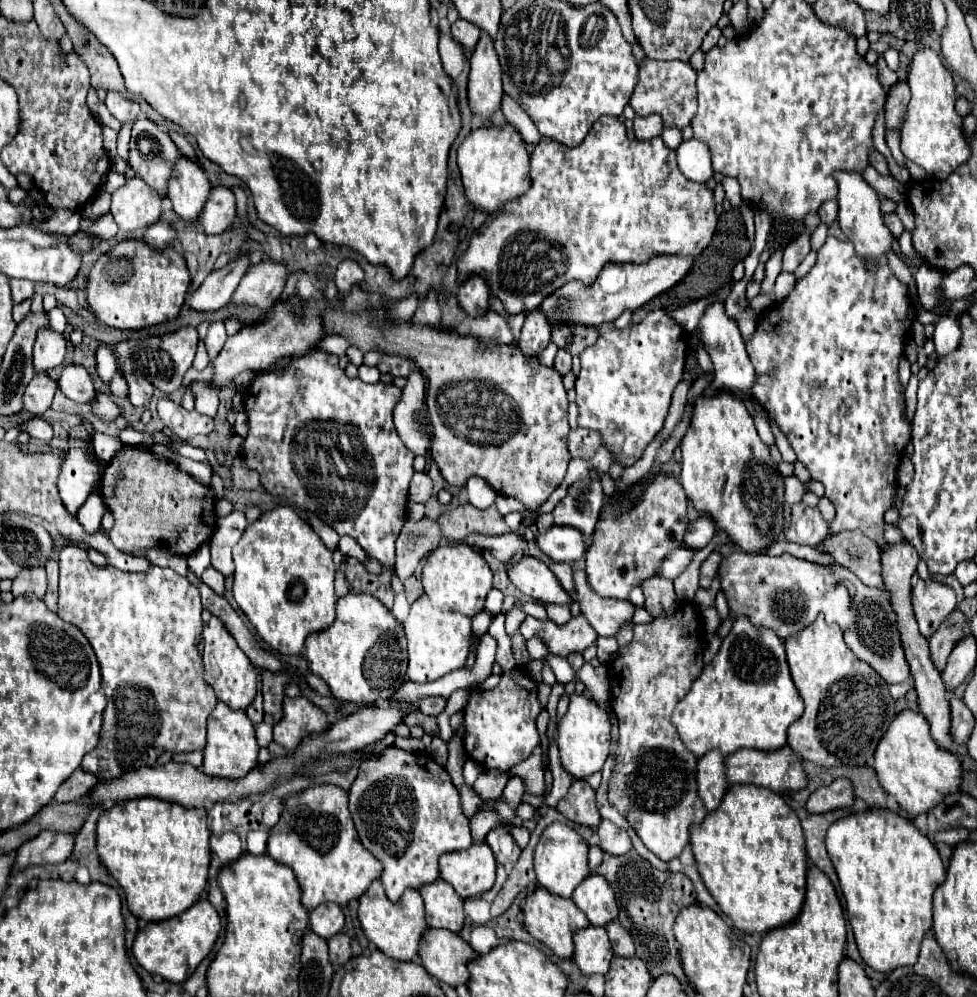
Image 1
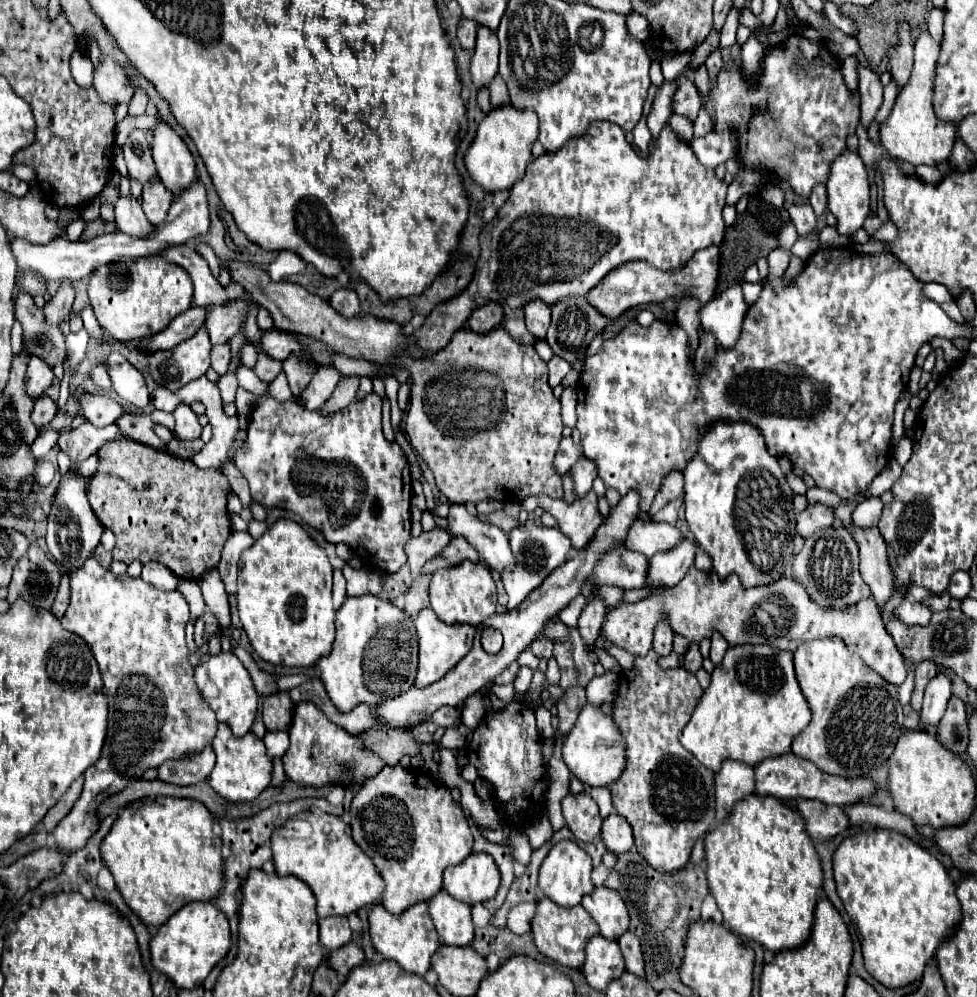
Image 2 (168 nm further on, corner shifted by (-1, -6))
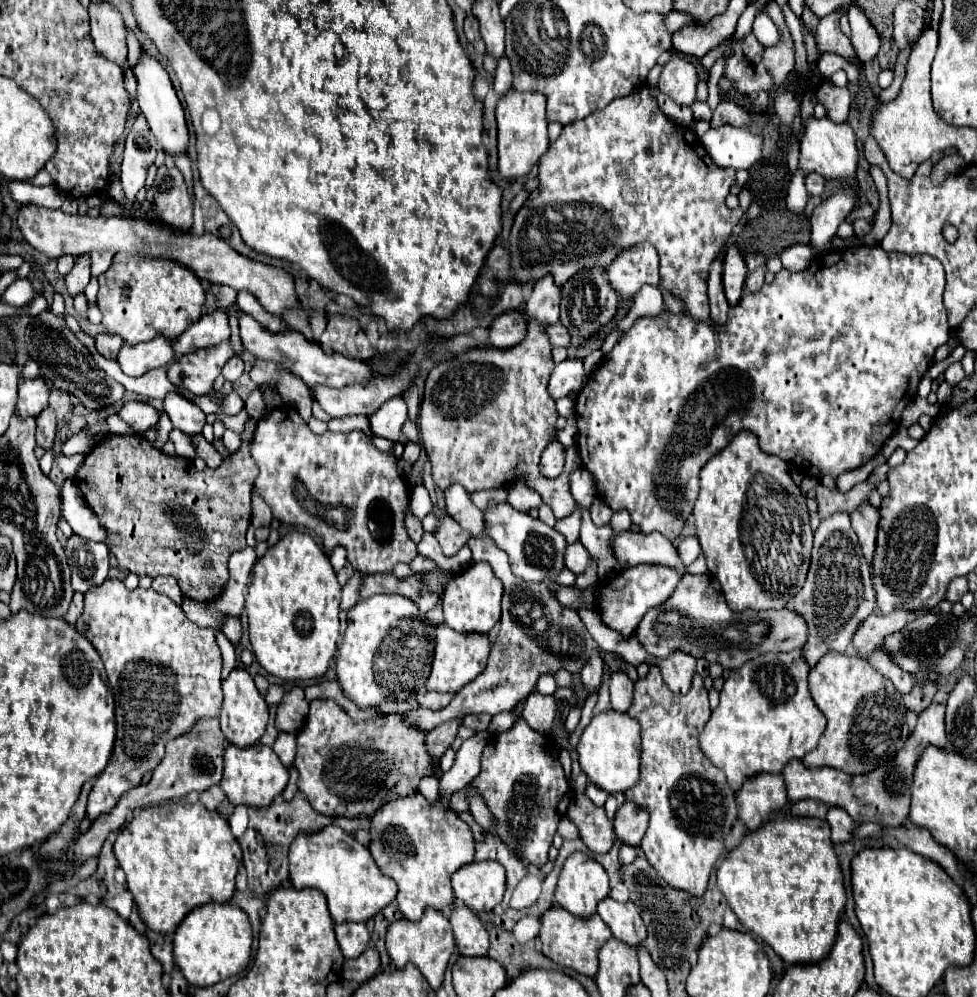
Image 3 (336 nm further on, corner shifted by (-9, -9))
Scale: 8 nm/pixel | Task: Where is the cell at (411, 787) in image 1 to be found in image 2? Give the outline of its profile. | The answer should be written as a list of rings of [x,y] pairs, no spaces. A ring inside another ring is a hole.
[[[386,766],[374,778],[366,780],[366,784],[354,794],[350,806],[350,828],[354,842],[372,858],[376,870],[386,882],[386,890],[382,894],[382,906],[390,914],[402,914],[406,908],[428,902],[434,894],[442,890],[442,872],[450,864],[462,862],[472,852],[472,832],[464,818],[460,806],[452,800],[450,790],[442,784],[434,782],[430,776],[418,774],[414,770],[404,770],[402,766]]]

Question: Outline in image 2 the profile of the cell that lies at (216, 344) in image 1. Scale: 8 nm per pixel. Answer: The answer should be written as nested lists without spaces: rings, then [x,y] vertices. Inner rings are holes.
[[[218,344],[212,348],[212,368],[224,376],[228,372],[228,364],[230,364],[232,352],[230,352],[230,344]]]

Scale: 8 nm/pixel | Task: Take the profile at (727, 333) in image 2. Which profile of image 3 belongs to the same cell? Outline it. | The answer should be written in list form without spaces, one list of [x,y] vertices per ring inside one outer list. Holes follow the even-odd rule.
[[[766,269],[750,273],[746,279],[746,285],[744,285],[744,293],[756,293],[764,285],[764,273],[766,273]]]

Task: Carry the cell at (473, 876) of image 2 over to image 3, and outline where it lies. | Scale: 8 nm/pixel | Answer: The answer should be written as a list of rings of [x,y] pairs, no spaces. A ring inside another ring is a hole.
[[[474,861],[452,875],[452,889],[456,899],[476,913],[492,911],[504,897],[506,871],[498,861]]]

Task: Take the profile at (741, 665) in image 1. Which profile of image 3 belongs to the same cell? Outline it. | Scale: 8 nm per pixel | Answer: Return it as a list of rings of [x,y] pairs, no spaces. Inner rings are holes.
[[[798,649],[790,653],[772,653],[772,659],[750,659],[740,669],[734,669],[726,679],[720,691],[720,705],[712,711],[712,717],[704,725],[698,741],[702,753],[720,771],[724,771],[728,785],[734,791],[742,785],[746,777],[762,771],[780,773],[790,759],[802,759],[808,751],[812,751],[818,745],[818,739],[826,727],[826,719],[808,691],[808,669],[810,667],[804,659],[804,653]]]

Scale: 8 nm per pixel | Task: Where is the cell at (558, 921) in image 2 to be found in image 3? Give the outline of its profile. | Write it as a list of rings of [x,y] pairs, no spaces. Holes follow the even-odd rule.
[[[556,905],[556,907],[550,907],[542,915],[542,927],[540,927],[538,937],[542,943],[542,953],[548,959],[552,959],[554,963],[558,963],[562,967],[570,967],[582,975],[594,977],[598,971],[598,951],[612,937],[612,933],[598,915],[582,919],[582,917],[568,913],[564,907]]]

